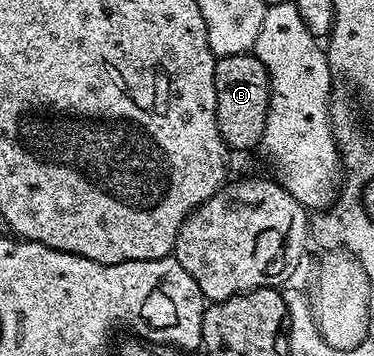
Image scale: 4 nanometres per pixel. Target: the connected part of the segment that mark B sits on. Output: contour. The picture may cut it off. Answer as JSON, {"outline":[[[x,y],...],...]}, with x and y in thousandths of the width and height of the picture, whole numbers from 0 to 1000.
{"outline":[[[679,146],[588,160],[575,177],[575,242],[580,244],[580,368],[591,368],[591,390],[610,421],[671,419],[679,407],[684,416],[703,393],[725,264],[725,225],[719,199],[709,199],[709,177],[698,177],[698,166],[687,166]]]}

